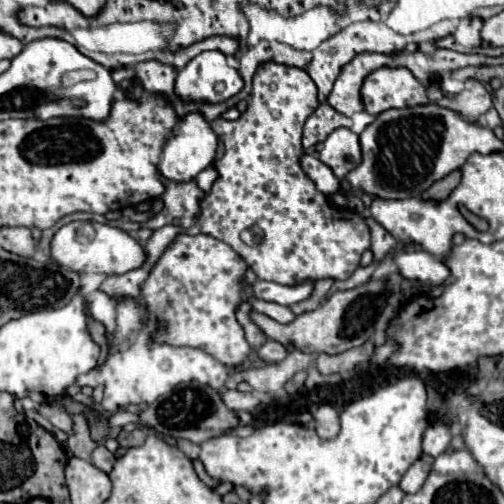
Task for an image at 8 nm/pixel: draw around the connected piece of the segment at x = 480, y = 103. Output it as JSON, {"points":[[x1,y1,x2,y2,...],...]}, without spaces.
{"points":[[465,81,465,89,457,99,447,99,447,105,455,111,465,111,465,115,481,115,487,109,493,107,491,103,491,95,487,93,487,89,479,83,479,81]]}

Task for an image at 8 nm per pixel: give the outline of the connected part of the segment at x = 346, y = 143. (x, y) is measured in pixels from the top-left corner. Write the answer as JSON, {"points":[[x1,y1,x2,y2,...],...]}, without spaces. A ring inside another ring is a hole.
{"points":[[335,129,319,145,319,159,331,167,337,179,341,179,361,163,359,137,349,129]]}

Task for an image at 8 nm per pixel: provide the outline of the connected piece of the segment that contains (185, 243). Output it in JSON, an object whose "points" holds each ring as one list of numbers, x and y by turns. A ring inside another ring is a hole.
{"points":[[203,233,177,235,141,287,141,303,145,303,163,325,153,339,171,345,199,347,225,365,245,361,249,345,235,319,245,271,247,265,227,243]]}

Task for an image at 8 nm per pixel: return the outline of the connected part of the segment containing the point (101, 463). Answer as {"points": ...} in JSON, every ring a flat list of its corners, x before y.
{"points":[[101,445,101,447,97,447,97,449,93,451,91,463,93,463,95,467,99,467,103,473,111,473,111,467,113,467,113,463,115,463,115,455,109,453,109,451]]}

